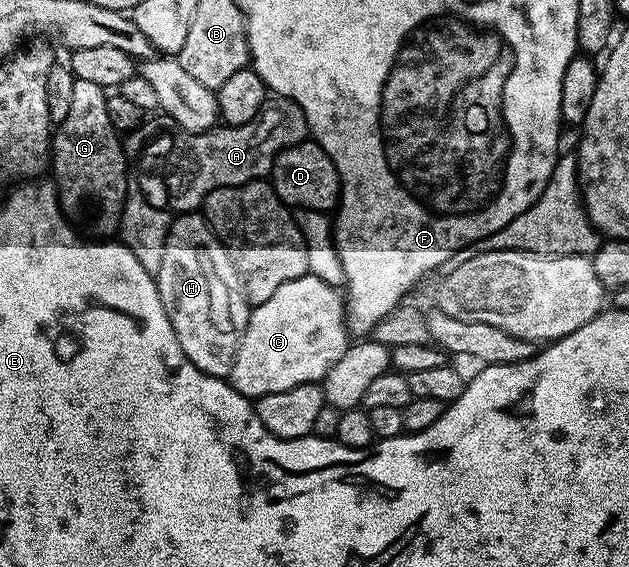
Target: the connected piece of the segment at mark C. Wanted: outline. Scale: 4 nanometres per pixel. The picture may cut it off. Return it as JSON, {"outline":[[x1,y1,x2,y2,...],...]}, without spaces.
{"outline":[[312,275,291,279,291,283,283,283,283,287,278,287,267,303,252,306,245,335,237,345,235,363,227,380,235,391,250,399,272,395,274,391,291,391,291,387,321,383,350,344,342,294,334,286,323,283,323,279]]}

